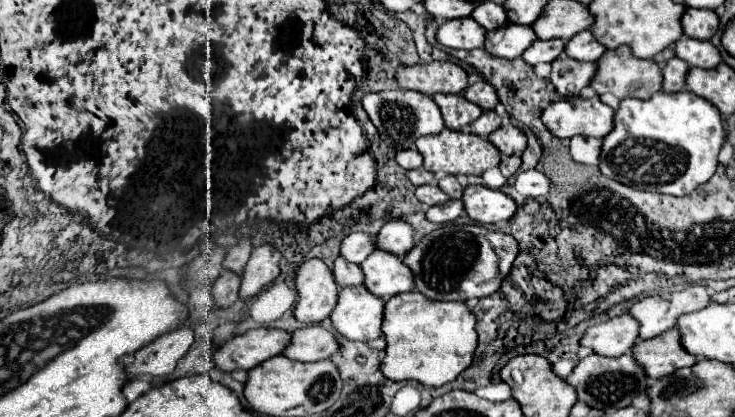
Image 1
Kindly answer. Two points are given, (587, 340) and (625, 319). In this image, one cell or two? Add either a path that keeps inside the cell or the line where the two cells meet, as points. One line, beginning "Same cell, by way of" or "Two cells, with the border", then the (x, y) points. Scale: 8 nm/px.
Same cell, by way of (588, 336)

